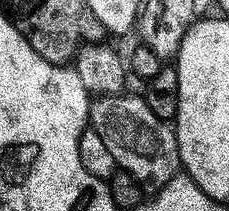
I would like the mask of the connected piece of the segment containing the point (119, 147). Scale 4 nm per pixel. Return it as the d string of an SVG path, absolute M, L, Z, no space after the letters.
M130 95L97 97L92 102L89 127L109 148L122 172L130 174L146 191L159 192L182 168L175 127L158 118L150 110L147 99Z

